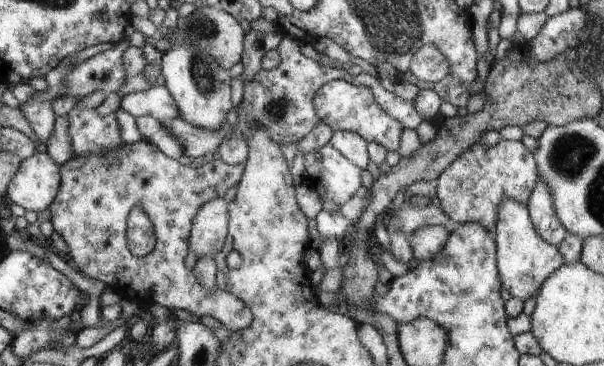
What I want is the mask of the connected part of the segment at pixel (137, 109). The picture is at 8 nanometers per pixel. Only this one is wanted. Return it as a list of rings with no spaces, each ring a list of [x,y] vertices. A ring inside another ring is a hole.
[[[155,85],[143,92],[130,92],[121,100],[121,109],[136,119],[146,116],[162,123],[163,120],[170,122],[182,116],[176,100],[166,86]]]

